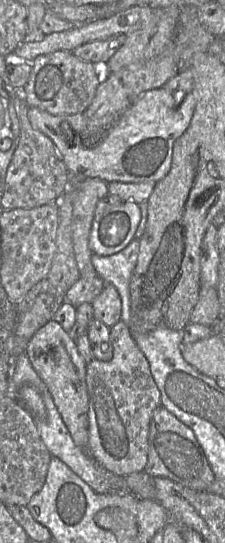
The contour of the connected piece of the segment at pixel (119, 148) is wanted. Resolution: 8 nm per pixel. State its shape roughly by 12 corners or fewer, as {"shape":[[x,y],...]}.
{"shape":[[148,90],[93,147],[84,113],[28,107],[71,180],[157,183],[189,127],[177,104]]}

